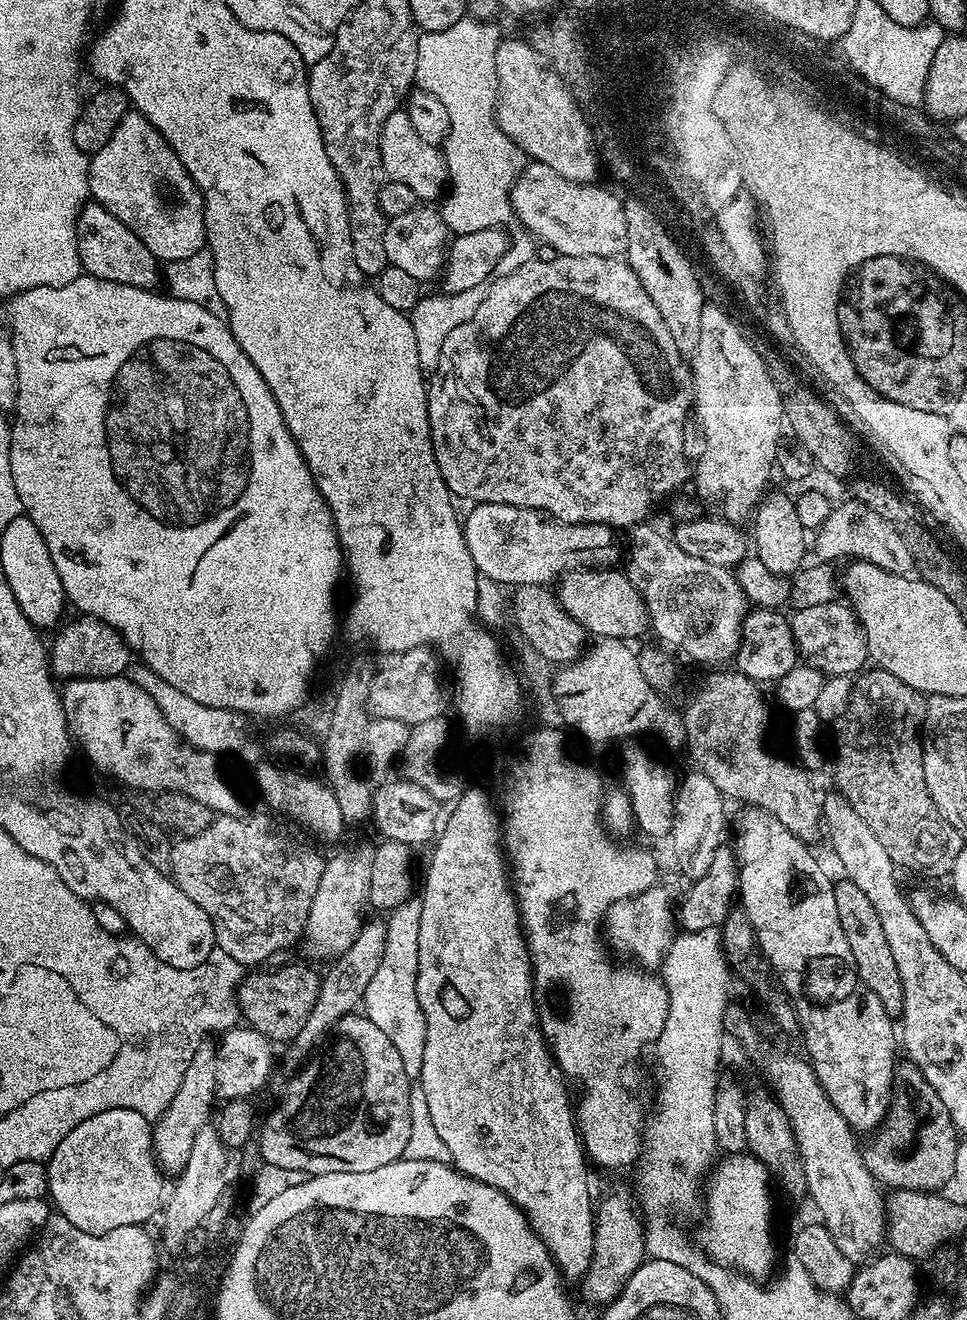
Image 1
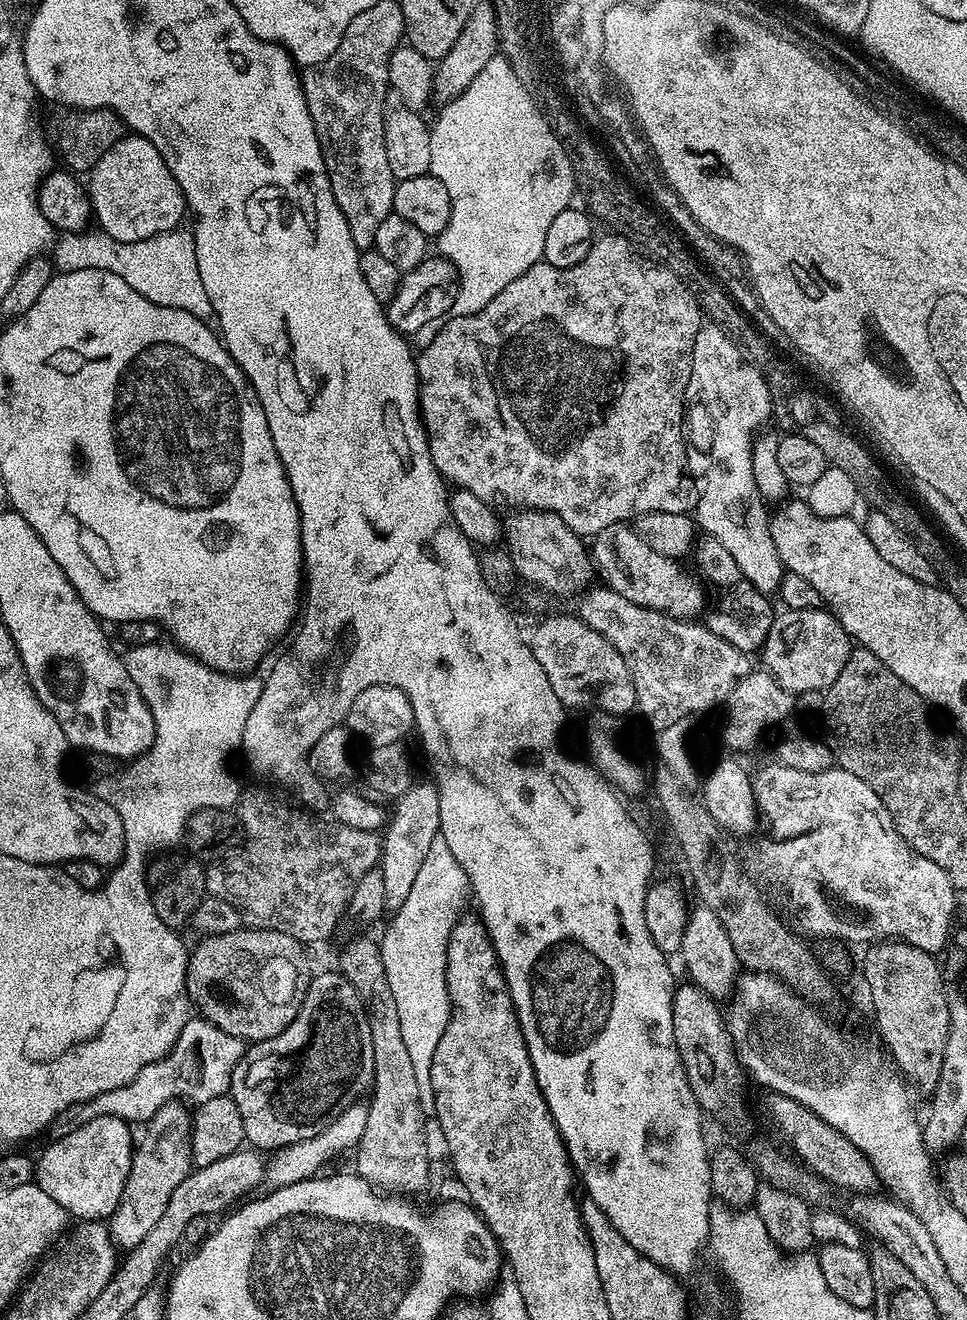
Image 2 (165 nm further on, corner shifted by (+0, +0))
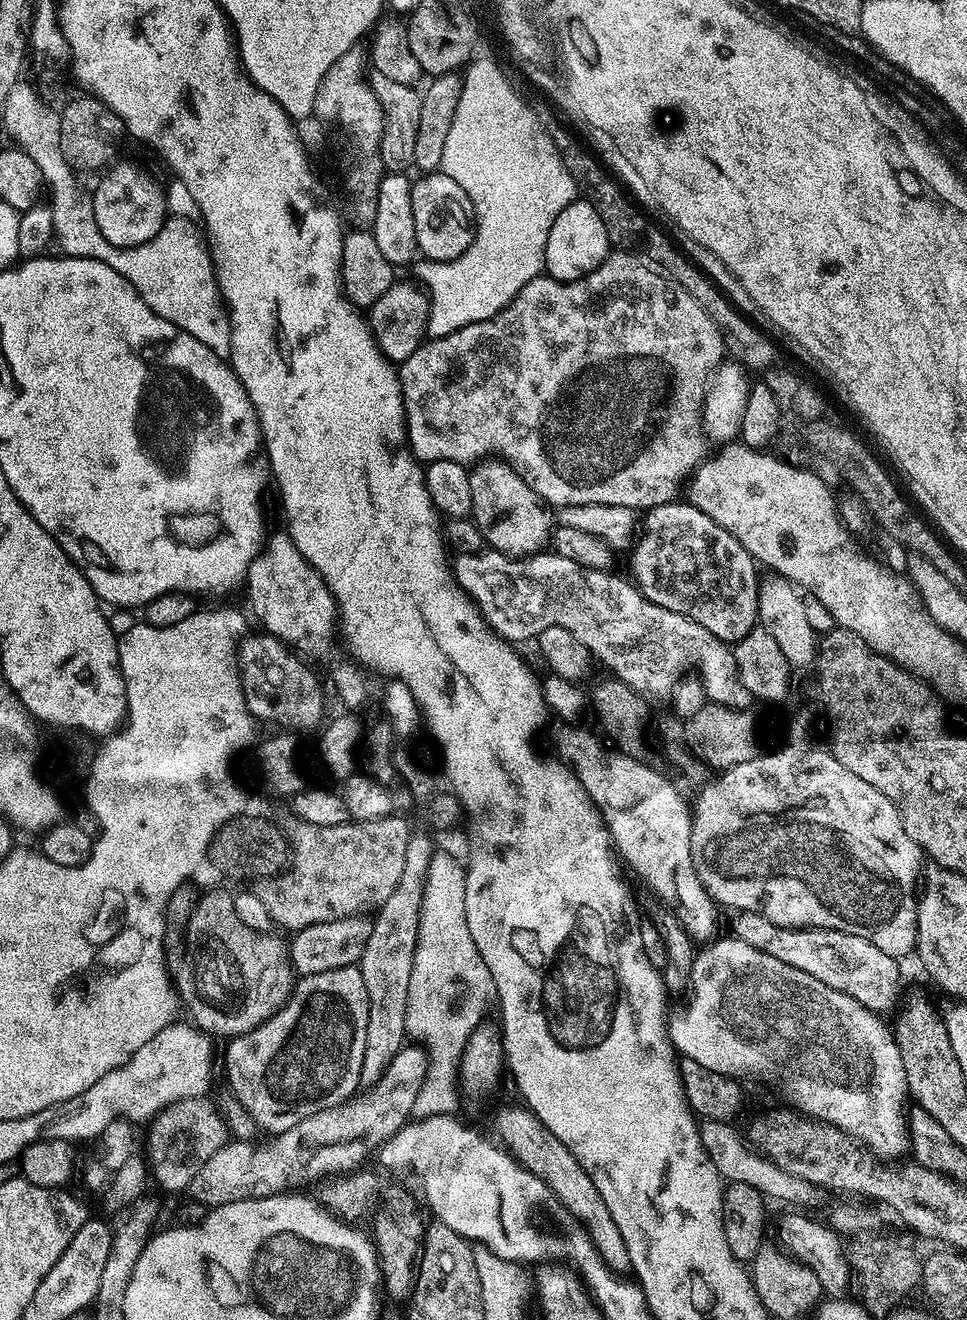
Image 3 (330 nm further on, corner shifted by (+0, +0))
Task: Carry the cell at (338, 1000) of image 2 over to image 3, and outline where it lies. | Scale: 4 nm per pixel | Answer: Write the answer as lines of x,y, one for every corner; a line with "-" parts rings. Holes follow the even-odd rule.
359,967
327,970
325,973
299,977
287,1002
269,1020
227,1041
224,1068
228,1071
231,1095
236,1096
242,1106
246,1106
256,1125
272,1134
290,1130
299,1120
349,1100
361,1087
367,1016
366,984

